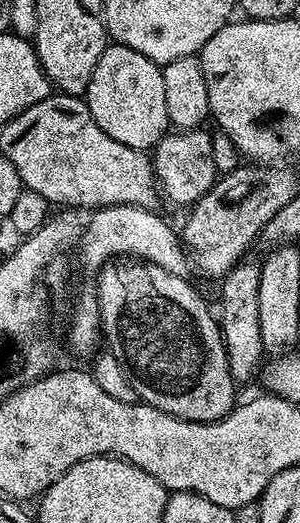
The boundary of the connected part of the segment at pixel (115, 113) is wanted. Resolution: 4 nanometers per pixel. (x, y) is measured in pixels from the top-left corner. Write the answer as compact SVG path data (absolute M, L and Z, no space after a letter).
M106 44L99 63L95 63L83 100L95 123L99 123L115 143L149 151L165 136L170 124L161 71L162 66L147 59L147 55L139 55L139 51L131 51L131 47Z

